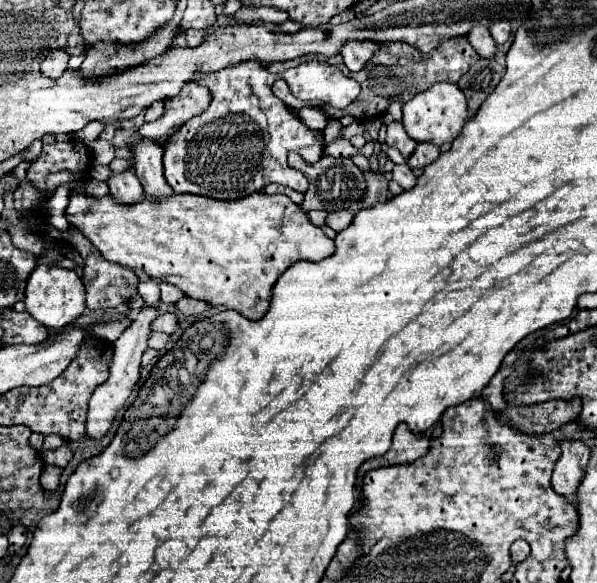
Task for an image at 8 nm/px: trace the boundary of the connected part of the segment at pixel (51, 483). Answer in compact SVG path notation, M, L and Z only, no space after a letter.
M45 466L43 474L41 474L41 484L45 490L55 490L59 486L59 476L61 470L57 466Z

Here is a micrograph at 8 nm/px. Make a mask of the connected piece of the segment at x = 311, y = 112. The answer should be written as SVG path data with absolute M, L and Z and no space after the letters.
M301 108L299 118L305 126L315 128L315 130L323 130L325 124L327 124L327 114L319 108Z

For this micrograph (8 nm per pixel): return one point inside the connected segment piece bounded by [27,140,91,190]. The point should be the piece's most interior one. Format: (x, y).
(73, 155)

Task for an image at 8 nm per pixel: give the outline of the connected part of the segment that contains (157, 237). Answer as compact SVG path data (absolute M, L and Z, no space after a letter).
M73 190L69 194L69 206L65 210L65 216L67 216L67 222L77 228L79 232L83 232L83 236L87 236L93 246L111 262L119 262L131 270L143 270L145 274L149 274L151 278L155 280L161 280L161 282L167 282L167 284L173 284L177 286L179 290L185 292L185 296L191 296L191 298L197 298L197 300L205 300L207 304L215 306L215 308L233 308L237 312L241 312L243 316L251 318L251 320L259 320L265 310L267 310L267 300L271 296L271 288L273 284L277 282L277 278L289 268L293 266L297 260L311 260L311 262L319 262L327 256L331 256L335 252L335 244L331 238L327 238L321 228L313 226L309 222L309 218L305 216L305 212L301 210L301 206L297 206L295 202L291 202L285 194L263 194L263 192L255 192L255 194L249 194L245 198L237 198L237 200L215 200L215 198L207 198L207 196L195 196L195 194L171 194L167 198L159 198L159 200L151 200L147 196L143 196L143 200L135 202L135 204L119 204L115 198L111 198L111 194L107 196L101 196L101 198L95 198L95 196L87 196L83 192L77 192Z

